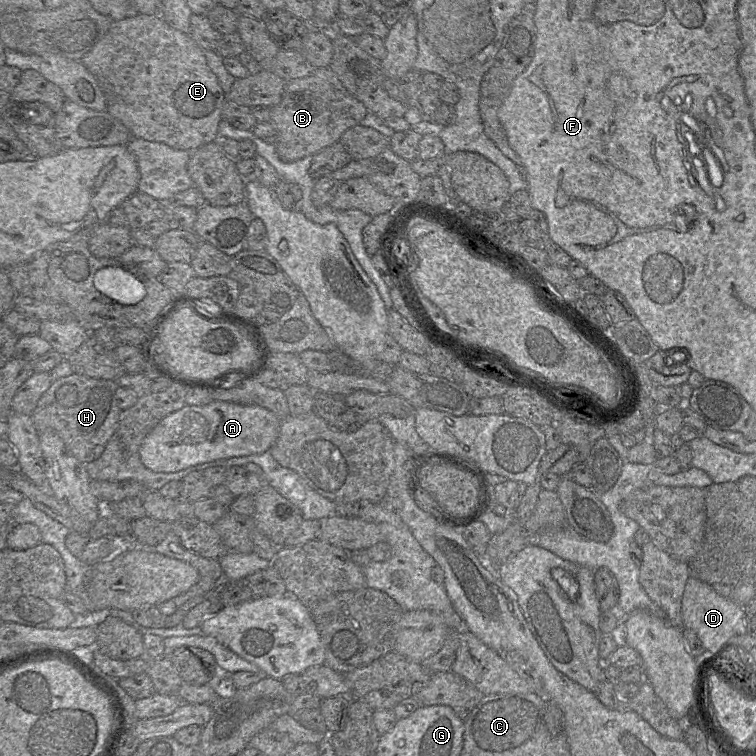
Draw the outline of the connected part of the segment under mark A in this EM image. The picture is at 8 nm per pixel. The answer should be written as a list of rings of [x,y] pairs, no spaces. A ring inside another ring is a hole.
[[[213,400],[207,405],[185,405],[164,417],[144,438],[138,454],[145,467],[154,472],[177,472],[206,462],[248,456],[269,451],[276,441],[281,419],[270,410],[253,404]]]

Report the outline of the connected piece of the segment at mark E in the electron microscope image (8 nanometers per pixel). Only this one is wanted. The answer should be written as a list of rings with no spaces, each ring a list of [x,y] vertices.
[[[132,12],[126,18],[115,21],[107,34],[83,57],[81,62],[93,74],[103,91],[107,102],[106,111],[126,126],[132,138],[159,142],[174,149],[185,151],[194,151],[211,142],[220,141],[218,127],[222,120],[222,107],[226,101],[226,94],[221,88],[216,75],[209,68],[204,51],[189,34],[174,29],[160,15]]]

